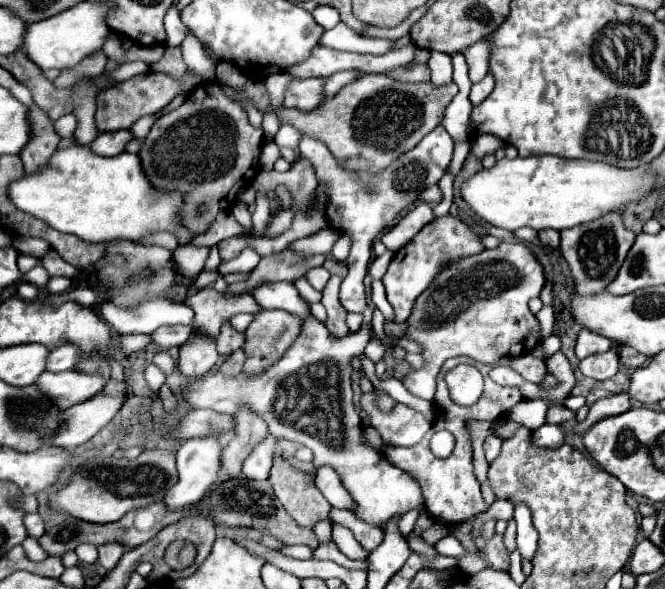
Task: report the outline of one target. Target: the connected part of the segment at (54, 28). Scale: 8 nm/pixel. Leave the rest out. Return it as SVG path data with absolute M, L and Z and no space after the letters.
M82 1L64 13L58 13L50 19L28 25L26 33L24 33L24 51L26 51L28 59L32 63L36 63L42 71L44 69L74 67L86 55L102 49L106 35L112 33L112 29L104 23L104 17L110 7L112 7L110 3L100 5L100 3Z

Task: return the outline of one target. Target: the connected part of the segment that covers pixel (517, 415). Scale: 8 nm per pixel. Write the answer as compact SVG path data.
M524 399L518 405L514 405L514 409L510 409L508 421L516 421L516 423L528 427L530 431L534 431L540 425L544 425L544 413L546 413L544 401L526 401Z

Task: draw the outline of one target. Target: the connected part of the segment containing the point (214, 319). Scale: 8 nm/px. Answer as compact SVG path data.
M204 287L186 299L186 305L194 309L194 333L206 333L210 337L218 337L222 329L222 321L232 319L238 313L256 315L262 307L254 301L250 293L230 295L218 293L210 287Z

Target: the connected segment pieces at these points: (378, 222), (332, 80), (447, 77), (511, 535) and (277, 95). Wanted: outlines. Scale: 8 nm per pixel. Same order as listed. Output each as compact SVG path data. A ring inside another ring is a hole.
M438 125L432 133L428 133L412 151L400 155L388 169L384 169L376 181L372 179L370 173L348 173L344 171L334 155L322 145L320 141L314 141L312 137L302 135L298 151L302 157L310 159L310 163L316 169L316 175L320 181L328 183L328 207L326 207L326 219L328 225L336 231L350 233L352 237L352 249L346 259L348 265L348 275L342 281L340 289L340 303L344 305L346 311L362 313L368 307L368 297L366 297L366 287L364 287L364 277L368 273L368 261L372 257L372 243L386 229L388 223L410 203L418 199L418 193L430 185L436 185L440 177L444 175L446 167L452 161L452 151L454 143L448 135L448 131ZM374 183L374 189L368 189L368 185Z
M340 71L340 73L334 73L334 75L326 77L326 97L324 97L324 101L330 99L330 97L336 97L338 91L344 85L352 83L354 79L358 79L358 73L356 71Z
M430 51L428 67L430 67L430 71L432 71L432 85L440 87L440 85L448 85L448 83L452 81L450 55L440 53L440 51Z
M510 519L507 524L506 531L503 535L504 537L504 544L506 545L506 548L511 553L516 550L516 523L514 519Z
M279 72L271 74L265 79L266 88L274 108L284 105L284 93L286 93L287 86L292 78L288 72Z

